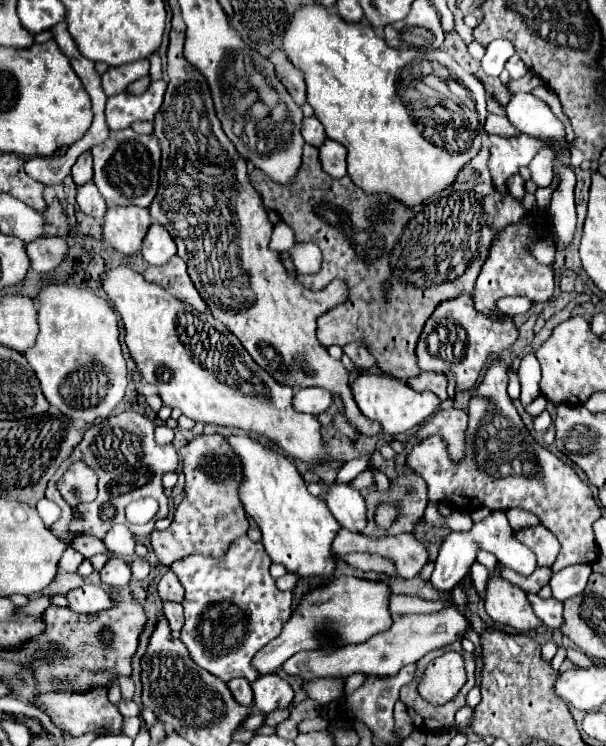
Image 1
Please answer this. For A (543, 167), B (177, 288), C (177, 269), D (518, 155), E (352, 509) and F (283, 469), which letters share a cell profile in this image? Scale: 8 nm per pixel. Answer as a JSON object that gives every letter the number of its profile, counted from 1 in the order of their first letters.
{"A":1,"B":2,"C":2,"D":3,"E":4,"F":5}

